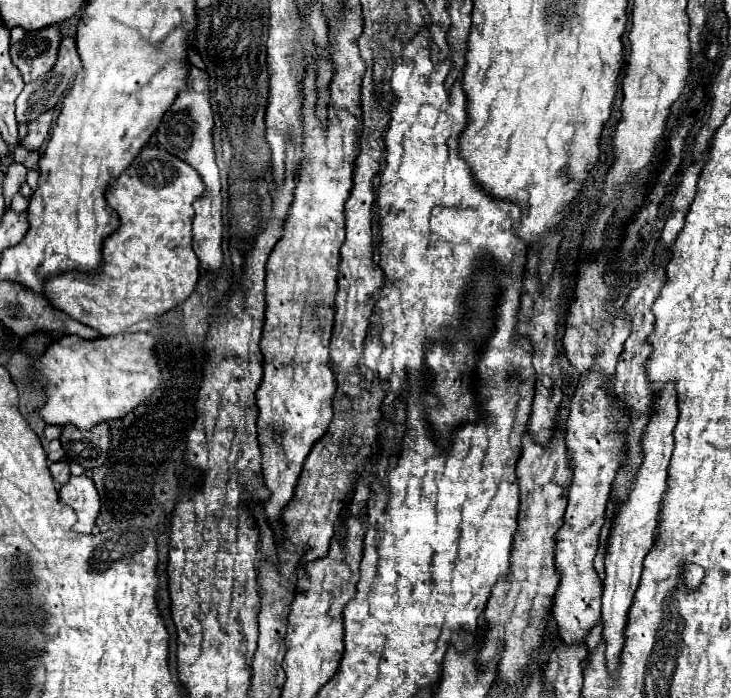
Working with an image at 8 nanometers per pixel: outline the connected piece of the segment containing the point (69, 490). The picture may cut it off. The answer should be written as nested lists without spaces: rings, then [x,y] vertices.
[[[73,477],[59,491],[59,503],[71,507],[77,515],[77,523],[71,527],[73,533],[89,535],[95,527],[95,519],[99,515],[99,493],[91,481],[91,477]]]

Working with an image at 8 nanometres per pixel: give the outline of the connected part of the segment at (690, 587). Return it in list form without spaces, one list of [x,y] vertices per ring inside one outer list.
[[[683,565],[683,571],[681,571],[681,577],[683,577],[683,583],[687,585],[687,591],[693,593],[695,589],[699,589],[701,585],[701,579],[703,579],[703,569],[699,565]]]

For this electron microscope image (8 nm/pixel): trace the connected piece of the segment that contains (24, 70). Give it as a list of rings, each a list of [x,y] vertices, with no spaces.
[[[51,25],[39,31],[27,31],[23,39],[11,45],[11,61],[19,69],[25,83],[37,81],[49,73],[57,61],[59,27]]]

